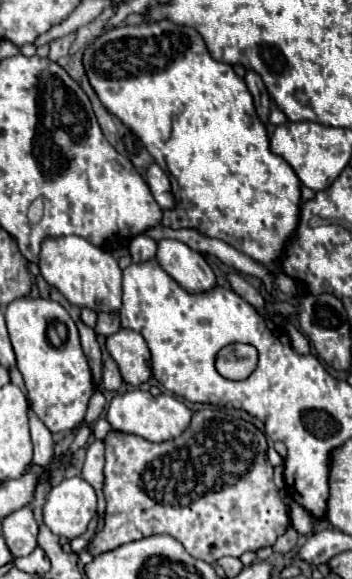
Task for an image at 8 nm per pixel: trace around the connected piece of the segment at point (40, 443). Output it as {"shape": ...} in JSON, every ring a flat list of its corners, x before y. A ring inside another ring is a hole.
{"shape":[[29,401,29,427,31,427,31,441,33,441,33,465,47,467,53,459,53,439,49,429,41,423,41,419,33,413,31,401]]}

